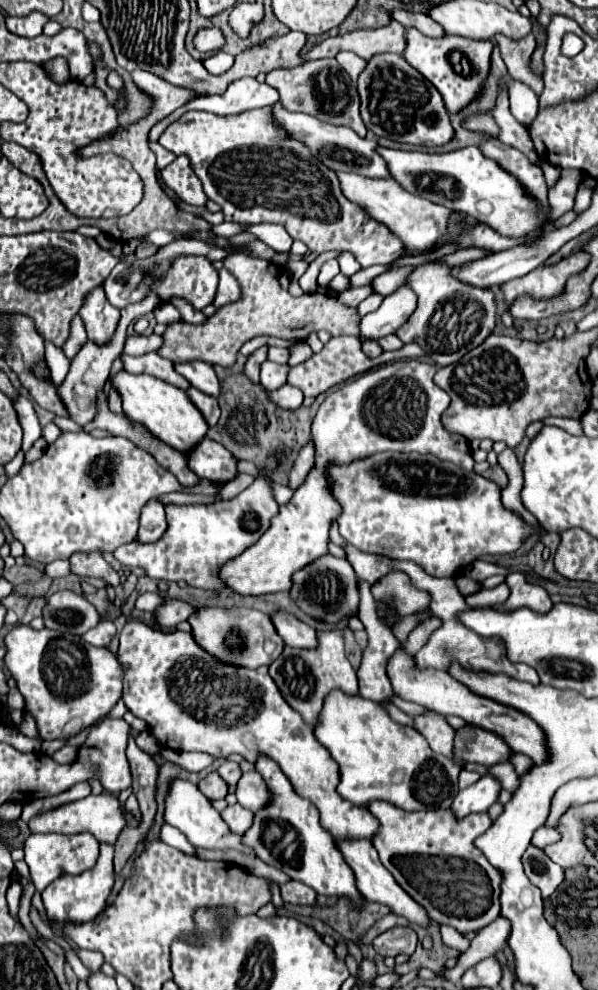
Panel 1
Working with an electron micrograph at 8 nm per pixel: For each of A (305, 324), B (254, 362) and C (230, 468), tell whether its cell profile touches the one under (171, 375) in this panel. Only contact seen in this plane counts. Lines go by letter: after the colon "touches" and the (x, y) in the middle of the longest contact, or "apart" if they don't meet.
A: touches (165, 357)
B: apart
C: apart

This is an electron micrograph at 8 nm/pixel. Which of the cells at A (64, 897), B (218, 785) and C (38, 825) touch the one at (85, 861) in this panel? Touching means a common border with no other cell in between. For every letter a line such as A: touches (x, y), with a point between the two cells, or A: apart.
A: touches (77, 874)
B: apart
C: touches (69, 834)

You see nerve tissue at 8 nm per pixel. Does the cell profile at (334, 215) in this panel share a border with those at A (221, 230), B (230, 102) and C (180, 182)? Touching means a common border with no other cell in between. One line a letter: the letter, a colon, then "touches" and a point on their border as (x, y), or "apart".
A: touches (236, 222)
B: touches (210, 112)
C: touches (195, 174)

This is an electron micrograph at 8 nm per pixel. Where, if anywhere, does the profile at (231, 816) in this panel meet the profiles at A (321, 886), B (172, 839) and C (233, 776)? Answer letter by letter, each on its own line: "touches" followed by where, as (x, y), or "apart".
A: touches (251, 824)
B: apart
C: apart

